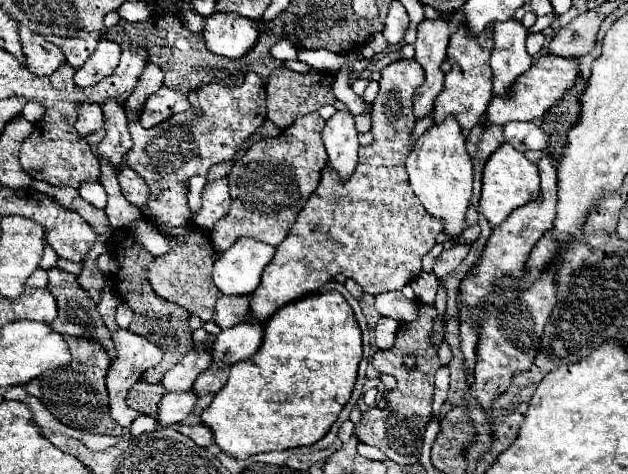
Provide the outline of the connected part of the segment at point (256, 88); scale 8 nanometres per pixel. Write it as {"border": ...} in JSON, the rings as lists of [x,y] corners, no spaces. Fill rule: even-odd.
{"border":[[[248,72],[244,84],[236,88],[226,88],[220,84],[204,86],[198,90],[198,100],[200,108],[204,110],[202,118],[194,116],[192,110],[186,110],[150,130],[142,128],[140,122],[128,124],[134,146],[126,154],[126,162],[150,186],[152,194],[148,208],[154,212],[152,216],[158,218],[156,222],[166,230],[186,226],[192,218],[184,182],[194,174],[206,176],[210,166],[230,160],[240,150],[244,140],[252,136],[254,130],[266,120],[266,88],[256,72]],[[156,194],[162,196],[156,198]]]}

